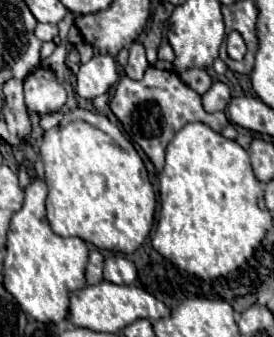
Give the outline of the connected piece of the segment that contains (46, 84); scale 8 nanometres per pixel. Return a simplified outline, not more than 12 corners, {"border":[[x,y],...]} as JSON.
{"border":[[50,69],[24,79],[28,111],[46,115],[66,105],[66,89]]}

